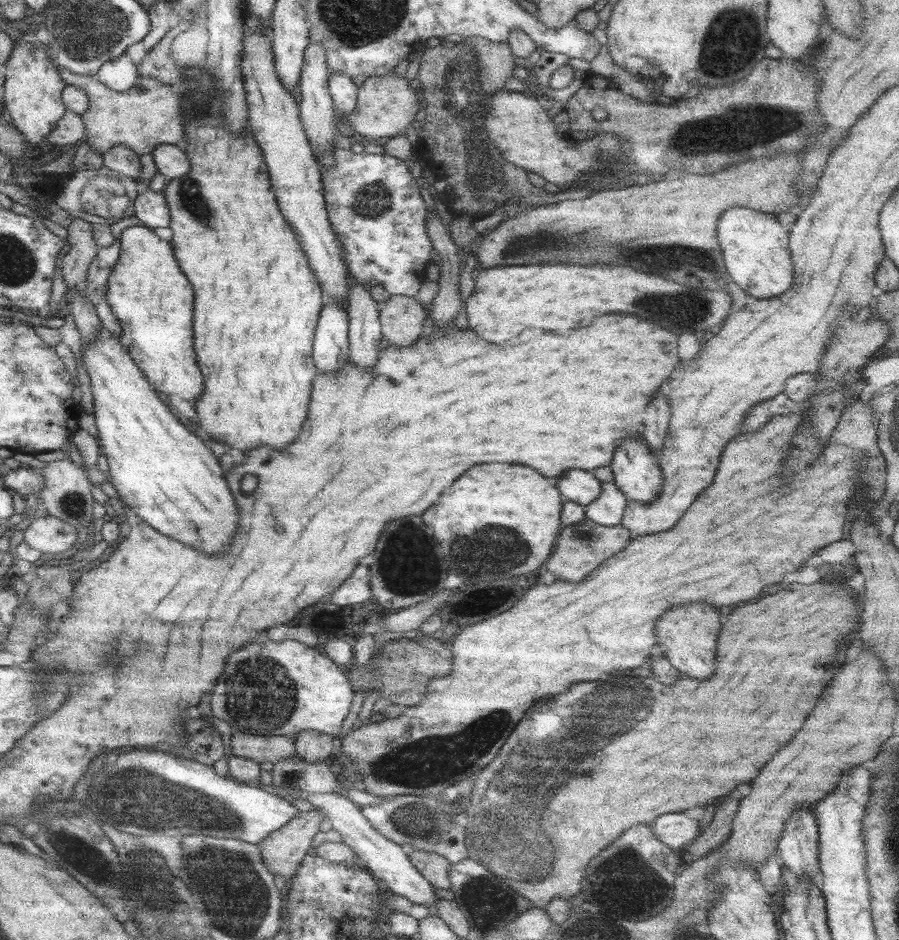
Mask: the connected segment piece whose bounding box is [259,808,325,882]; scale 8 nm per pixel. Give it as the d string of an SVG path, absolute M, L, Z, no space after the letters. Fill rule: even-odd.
M319 808L311 812L297 812L285 826L271 832L261 844L261 858L265 866L275 874L289 882L295 876L297 866L307 856L311 848L313 836L319 832L319 822L323 820L323 812Z

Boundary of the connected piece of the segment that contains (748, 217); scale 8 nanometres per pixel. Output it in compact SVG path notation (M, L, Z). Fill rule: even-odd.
M735 208L727 210L717 224L717 242L729 278L757 300L769 300L785 294L795 286L795 270L789 254L789 238L783 226L769 214Z

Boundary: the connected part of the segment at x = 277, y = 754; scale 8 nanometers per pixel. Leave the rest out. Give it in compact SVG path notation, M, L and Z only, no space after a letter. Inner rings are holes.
M233 734L231 736L231 754L237 758L247 758L253 762L271 762L273 766L281 760L295 756L295 738L285 736L251 736L251 734Z

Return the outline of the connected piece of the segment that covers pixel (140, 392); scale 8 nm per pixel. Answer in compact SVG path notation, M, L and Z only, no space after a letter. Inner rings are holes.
M81 288L69 296L65 306L73 316L73 324L83 342L83 368L91 384L95 428L99 434L97 438L101 452L107 458L111 488L117 490L121 500L151 530L161 532L203 554L223 554L237 528L237 506L233 502L233 496L229 494L217 458L185 426L177 424L179 418L171 414L165 402L161 402L159 394L145 380L145 374L137 368L123 344L119 340L107 338L107 332L101 330L95 306L83 296Z

